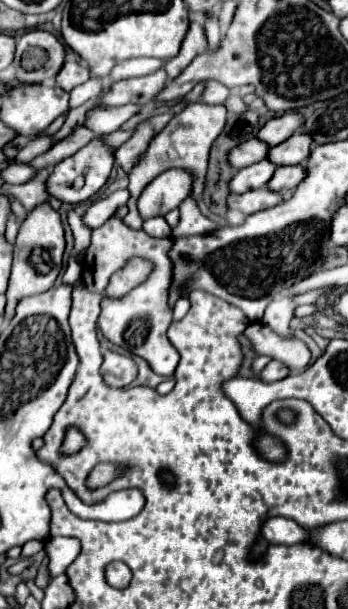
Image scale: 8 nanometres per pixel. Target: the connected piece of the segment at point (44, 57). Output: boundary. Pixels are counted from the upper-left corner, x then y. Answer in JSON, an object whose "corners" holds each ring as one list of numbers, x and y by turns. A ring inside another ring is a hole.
{"corners":[[30,30,18,38,16,44,16,78,22,84,40,84,52,80,64,66,66,48,50,32],[26,58,38,58,38,64,28,62]]}

